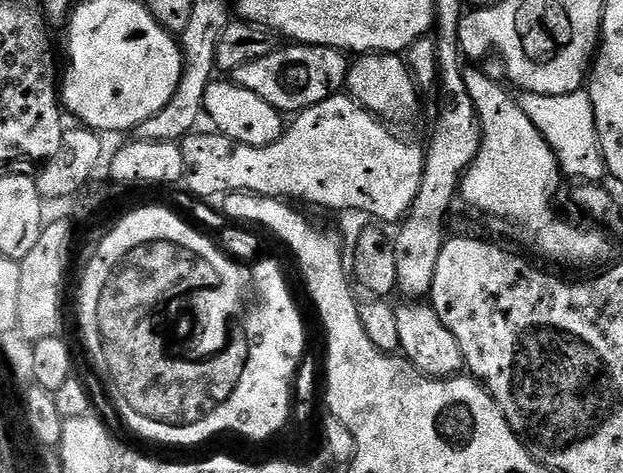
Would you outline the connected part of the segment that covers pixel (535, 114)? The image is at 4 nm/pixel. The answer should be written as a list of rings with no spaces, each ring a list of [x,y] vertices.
[[[583,90],[565,95],[539,95],[526,91],[519,96],[518,102],[522,113],[526,113],[530,121],[534,121],[534,129],[538,129],[542,137],[546,137],[546,145],[550,145],[561,172],[567,178],[569,175],[570,178],[576,179],[572,181],[600,183],[606,175],[604,154],[598,141],[594,109],[585,99]]]

